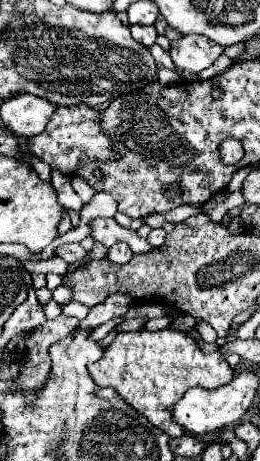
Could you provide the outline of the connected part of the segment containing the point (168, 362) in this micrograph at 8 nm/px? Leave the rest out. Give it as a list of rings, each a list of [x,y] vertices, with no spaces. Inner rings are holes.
[[[131,331],[117,333],[111,345],[105,349],[105,357],[89,365],[89,375],[99,387],[113,387],[131,407],[143,413],[155,427],[169,437],[181,437],[183,427],[175,425],[171,417],[173,405],[191,387],[215,389],[233,379],[235,371],[229,367],[221,351],[205,355],[197,341],[183,331]]]

